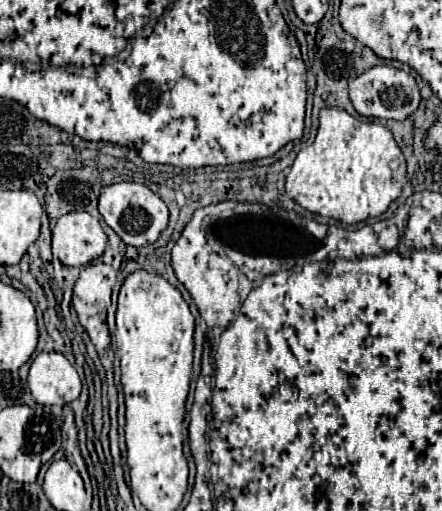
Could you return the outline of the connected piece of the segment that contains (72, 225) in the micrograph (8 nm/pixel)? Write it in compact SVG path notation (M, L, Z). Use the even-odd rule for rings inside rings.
M88 212L64 214L52 230L52 254L64 266L86 266L106 248L106 232Z

